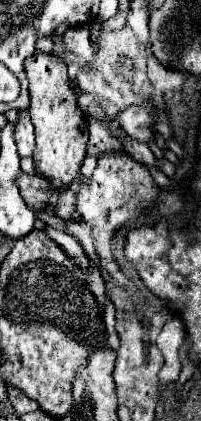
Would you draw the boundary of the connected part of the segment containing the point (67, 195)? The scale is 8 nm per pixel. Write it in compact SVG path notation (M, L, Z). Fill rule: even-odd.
M68 188L58 195L58 200L54 208L54 215L61 219L70 218L76 210L76 200L73 192Z

